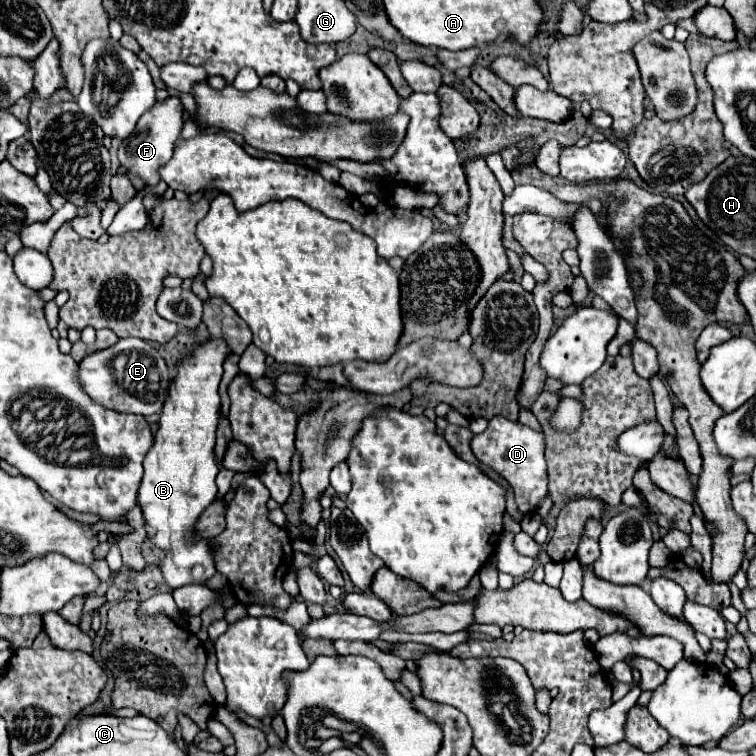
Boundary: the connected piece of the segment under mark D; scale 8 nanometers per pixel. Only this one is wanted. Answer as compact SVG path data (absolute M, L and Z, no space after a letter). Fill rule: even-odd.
M496 416L488 422L488 428L482 434L476 434L472 438L470 446L480 462L490 466L504 480L508 480L508 484L514 490L518 512L522 516L538 510L538 504L544 500L548 492L548 472L544 460L544 448L546 448L544 430L532 430L520 422L512 422L504 416Z

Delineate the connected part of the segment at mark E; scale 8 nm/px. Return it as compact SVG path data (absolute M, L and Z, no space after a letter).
M120 338L110 348L90 352L78 366L82 390L96 404L118 412L132 412L142 416L160 412L172 382L164 358L154 346L140 338Z

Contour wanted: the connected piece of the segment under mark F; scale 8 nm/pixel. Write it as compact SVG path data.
M170 94L166 102L156 102L138 122L134 134L130 134L118 148L118 162L128 170L128 176L138 176L146 186L156 186L160 182L160 168L172 158L174 144L182 132L182 104L176 94Z

